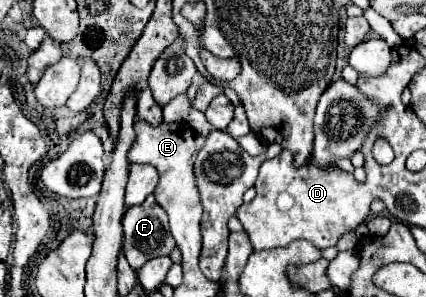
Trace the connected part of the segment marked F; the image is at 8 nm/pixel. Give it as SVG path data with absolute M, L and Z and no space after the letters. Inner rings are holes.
M148 195L144 203L130 207L122 219L124 225L124 253L134 271L138 271L148 259L170 255L176 247L170 235L168 215L156 203L154 195Z

